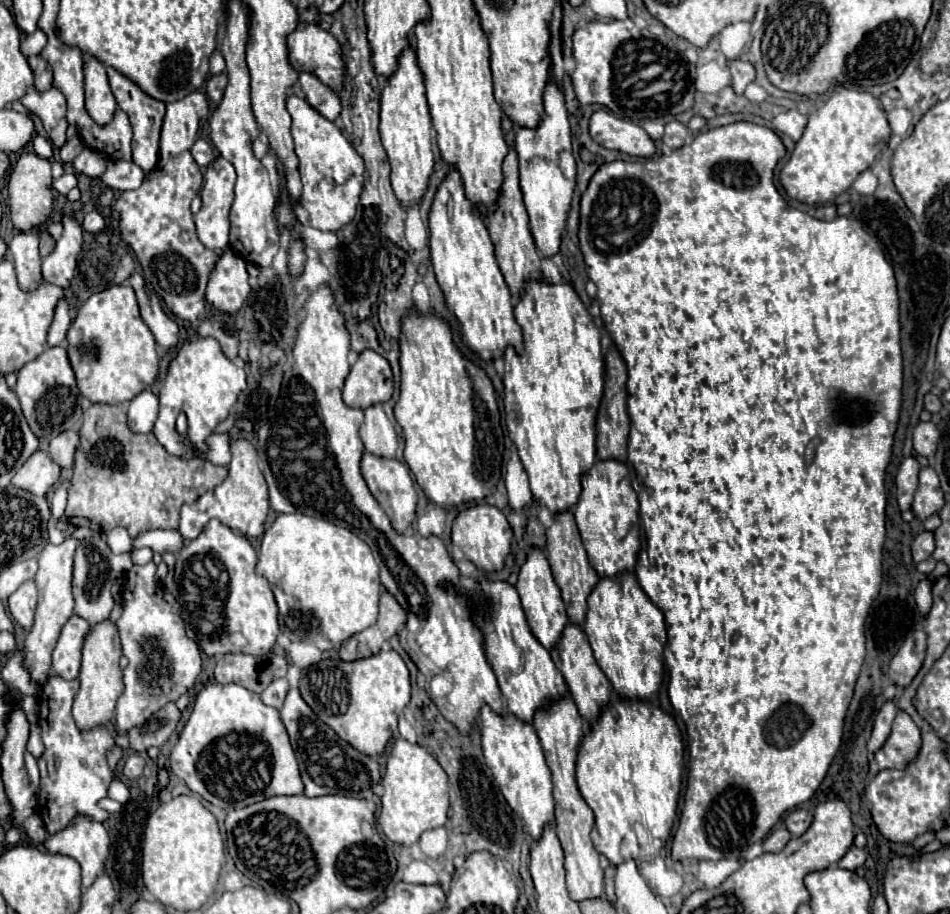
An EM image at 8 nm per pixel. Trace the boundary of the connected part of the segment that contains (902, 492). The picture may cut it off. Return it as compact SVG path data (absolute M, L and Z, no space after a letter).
M907 457L901 465L899 465L899 471L897 471L897 477L895 477L895 485L897 485L897 501L899 501L899 507L905 511L911 507L911 501L913 501L913 493L917 489L917 475L919 475L919 463L915 457Z

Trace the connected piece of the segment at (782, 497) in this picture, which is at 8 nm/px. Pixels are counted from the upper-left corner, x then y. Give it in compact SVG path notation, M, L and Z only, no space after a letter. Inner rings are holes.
M739 121L725 127L711 129L707 133L697 135L689 145L683 145L681 149L673 151L671 155L661 155L659 159L649 161L613 161L599 167L595 177L591 179L587 191L581 197L581 227L579 227L579 245L581 253L585 257L585 269L589 279L597 287L596 299L600 308L600 315L607 331L611 333L617 349L621 351L627 369L627 409L631 419L631 433L629 433L629 447L627 447L627 465L631 472L631 485L639 497L640 503L640 542L641 548L635 565L635 575L643 587L643 591L649 595L649 599L663 611L665 617L665 629L667 629L667 649L663 653L665 663L669 667L669 697L673 703L673 709L679 711L679 715L685 721L687 727L687 741L689 741L689 777L687 777L687 789L685 789L685 805L681 811L679 827L673 837L671 845L671 859L675 861L719 861L727 857L739 857L749 845L761 841L769 829L781 819L785 811L791 811L793 807L809 801L813 793L819 789L839 745L843 735L843 719L849 707L849 701L853 697L853 687L857 681L857 675L861 671L863 659L865 659L865 619L869 615L869 607L879 595L881 587L881 559L883 559L883 543L886 538L886 493L885 474L889 464L893 447L893 435L897 429L901 409L901 387L903 387L903 358L900 343L901 327L899 327L899 297L895 273L893 267L887 260L885 253L877 239L871 237L863 225L853 217L835 217L833 221L821 221L815 219L795 207L789 207L789 203L781 197L777 187L773 185L773 171L779 163L779 159L785 157L785 145L781 139L767 127ZM817 437L817 451L811 465L805 465L803 455L807 445Z

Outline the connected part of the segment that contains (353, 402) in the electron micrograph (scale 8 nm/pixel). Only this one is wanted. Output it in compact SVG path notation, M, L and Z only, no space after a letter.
M371 349L363 351L345 379L343 403L353 409L367 409L369 405L389 401L391 393L393 373L389 363Z

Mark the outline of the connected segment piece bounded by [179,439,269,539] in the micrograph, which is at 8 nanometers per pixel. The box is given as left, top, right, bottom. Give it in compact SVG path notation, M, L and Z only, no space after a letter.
M237 439L231 443L231 455L227 479L215 489L203 493L197 501L183 505L179 521L179 531L183 537L195 539L209 519L219 519L223 525L229 525L233 531L245 533L247 537L259 537L263 533L269 511L269 495L265 477L257 465L257 451L247 439Z

